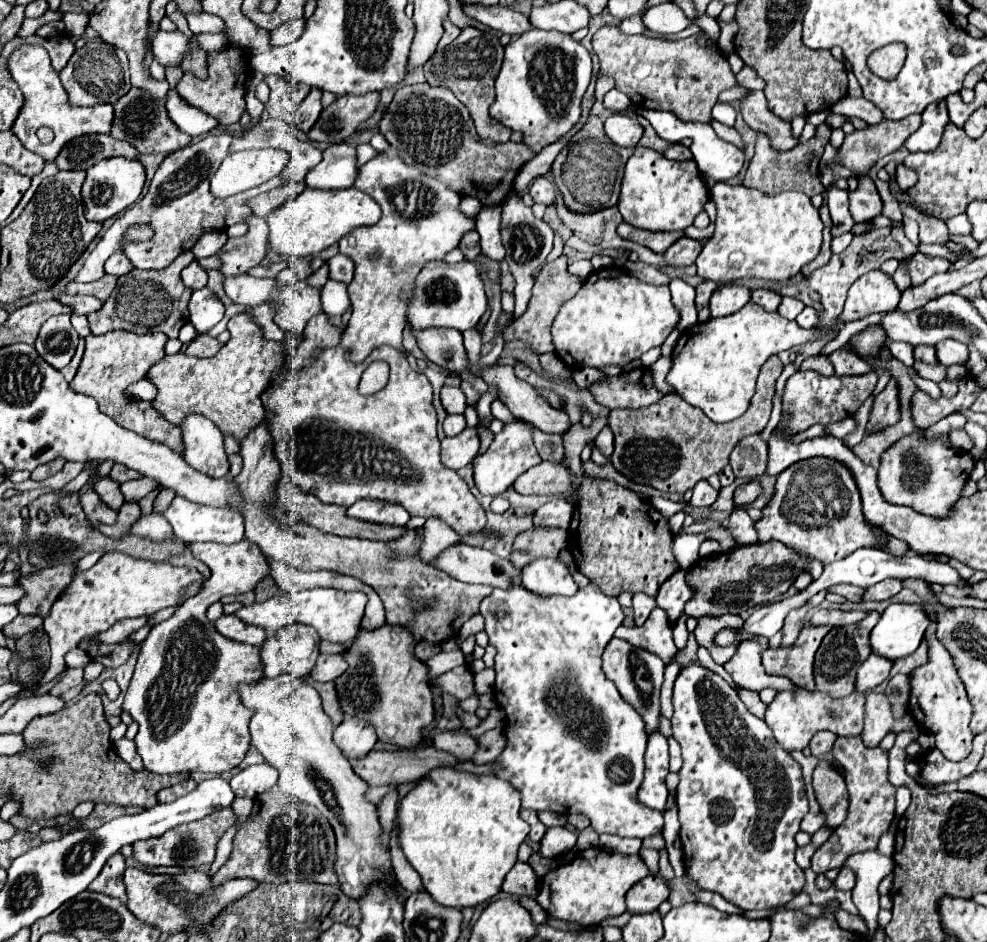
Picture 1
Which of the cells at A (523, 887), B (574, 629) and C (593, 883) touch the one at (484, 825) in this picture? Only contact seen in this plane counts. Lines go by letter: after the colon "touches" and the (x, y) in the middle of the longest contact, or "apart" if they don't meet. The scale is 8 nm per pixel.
A: touches (507, 873)
B: touches (511, 785)
C: apart

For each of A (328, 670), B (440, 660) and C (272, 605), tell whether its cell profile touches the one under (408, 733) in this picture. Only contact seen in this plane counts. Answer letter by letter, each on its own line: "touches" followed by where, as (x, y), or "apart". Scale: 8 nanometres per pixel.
A: touches (346, 667)
B: touches (427, 673)
C: touches (354, 637)

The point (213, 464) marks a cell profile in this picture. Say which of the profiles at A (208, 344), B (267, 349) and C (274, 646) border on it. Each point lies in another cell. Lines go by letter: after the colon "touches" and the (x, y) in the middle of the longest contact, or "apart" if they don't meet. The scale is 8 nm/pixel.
A: apart
B: touches (207, 419)
C: apart

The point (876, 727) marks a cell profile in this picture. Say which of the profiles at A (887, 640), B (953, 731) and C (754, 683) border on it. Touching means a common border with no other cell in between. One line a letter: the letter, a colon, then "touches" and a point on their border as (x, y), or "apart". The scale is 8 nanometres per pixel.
A: apart
B: touches (913, 718)
C: apart

